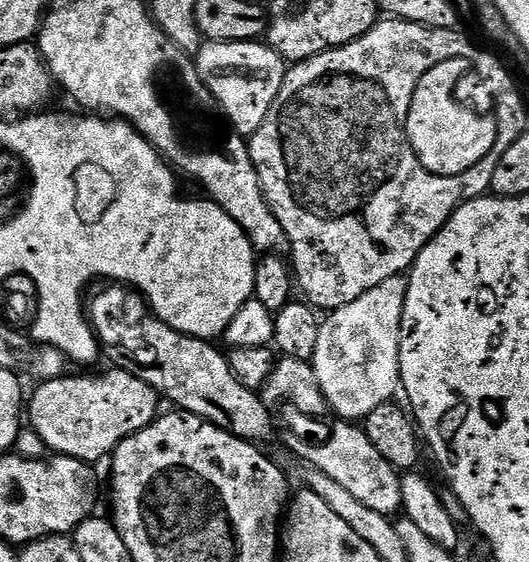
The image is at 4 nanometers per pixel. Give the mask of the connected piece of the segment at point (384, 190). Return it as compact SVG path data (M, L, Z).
M383 18L380 19L370 30L368 30L361 38L357 38L353 42L348 44L342 44L340 48L330 48L327 52L322 52L317 54L313 58L308 60L300 60L294 66L288 67L287 77L285 82L281 86L281 94L277 94L277 98L273 102L273 106L269 110L269 114L265 114L265 122L261 122L261 126L257 131L254 132L249 138L249 151L251 154L251 161L255 164L255 169L259 171L259 181L263 187L263 195L267 197L268 202L271 204L271 208L275 212L275 217L277 222L281 222L281 228L283 232L287 235L287 243L289 245L289 253L291 252L289 263L293 269L294 279L297 281L297 288L304 292L306 303L314 306L316 309L324 310L334 310L340 308L341 306L349 306L349 302L357 302L357 298L361 298L361 294L365 294L369 290L373 290L377 286L381 286L381 282L385 282L385 278L393 278L394 276L404 275L410 269L411 265L415 263L416 258L419 257L419 252L433 237L439 233L445 225L449 222L449 218L452 214L464 204L465 201L478 200L480 196L486 196L491 192L491 183L493 182L493 174L497 171L497 166L501 163L501 157L509 151L507 144L499 144L499 148L493 146L489 154L486 154L485 158L477 162L469 170L465 170L459 176L438 176L435 173L430 173L429 170L425 168L418 161L418 156L413 150L413 146L410 145L410 140L406 134L406 119L409 118L410 110L410 100L413 98L414 90L417 88L417 84L421 80L421 76L425 74L427 70L432 70L433 66L437 66L438 63L445 62L443 56L449 56L451 59L467 59L471 56L471 49L475 47L470 39L467 39L459 33L459 30L455 28L426 28L423 24L414 24L412 20L400 20L398 18Z

